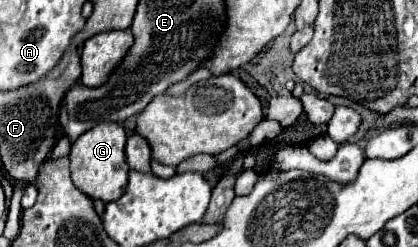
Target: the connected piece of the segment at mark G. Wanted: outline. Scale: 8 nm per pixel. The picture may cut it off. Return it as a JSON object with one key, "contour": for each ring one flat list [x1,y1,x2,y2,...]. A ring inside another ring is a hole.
{"contour":[[114,121,98,123,72,143,70,151,72,181,90,199,100,199,104,203,110,203,122,197,128,183,128,163,124,157,124,143,126,143,126,129]]}

